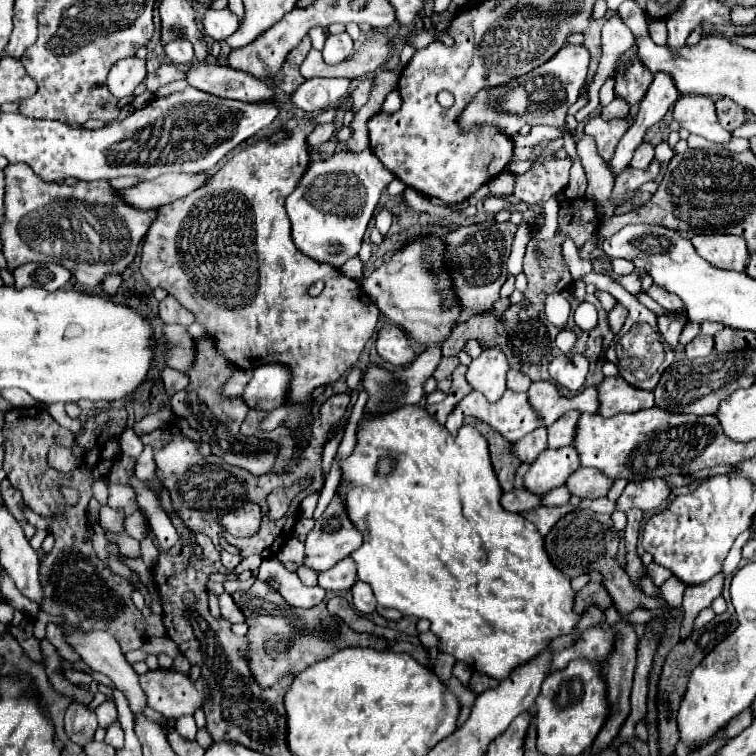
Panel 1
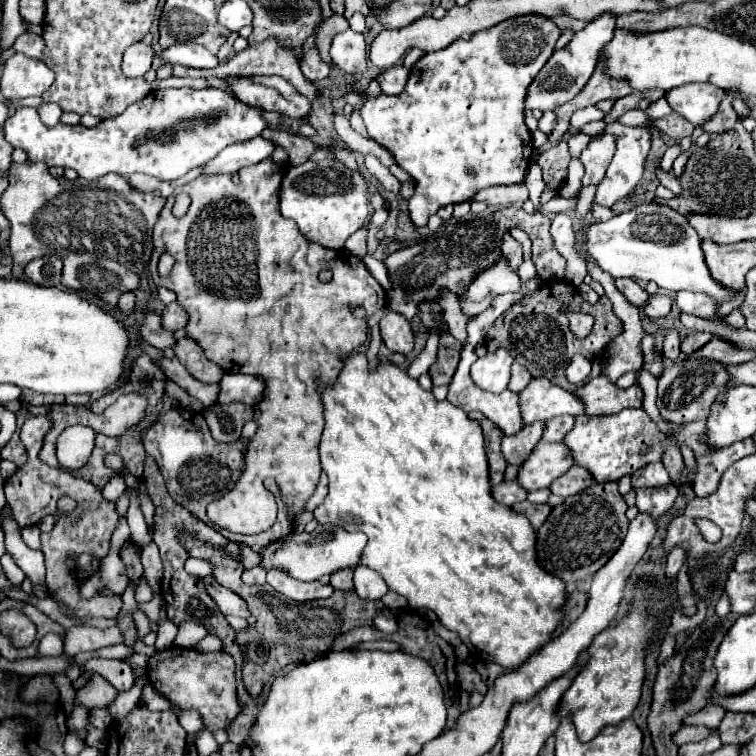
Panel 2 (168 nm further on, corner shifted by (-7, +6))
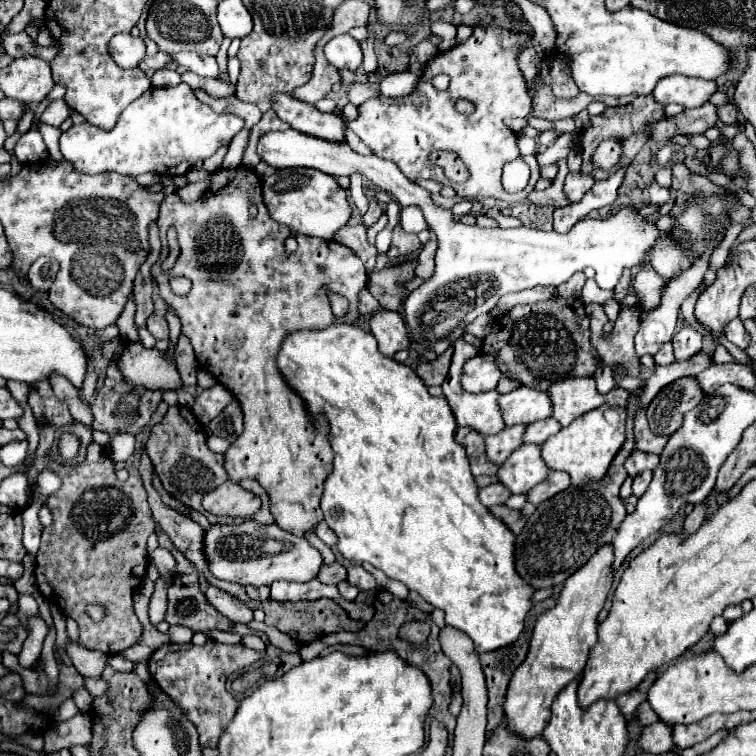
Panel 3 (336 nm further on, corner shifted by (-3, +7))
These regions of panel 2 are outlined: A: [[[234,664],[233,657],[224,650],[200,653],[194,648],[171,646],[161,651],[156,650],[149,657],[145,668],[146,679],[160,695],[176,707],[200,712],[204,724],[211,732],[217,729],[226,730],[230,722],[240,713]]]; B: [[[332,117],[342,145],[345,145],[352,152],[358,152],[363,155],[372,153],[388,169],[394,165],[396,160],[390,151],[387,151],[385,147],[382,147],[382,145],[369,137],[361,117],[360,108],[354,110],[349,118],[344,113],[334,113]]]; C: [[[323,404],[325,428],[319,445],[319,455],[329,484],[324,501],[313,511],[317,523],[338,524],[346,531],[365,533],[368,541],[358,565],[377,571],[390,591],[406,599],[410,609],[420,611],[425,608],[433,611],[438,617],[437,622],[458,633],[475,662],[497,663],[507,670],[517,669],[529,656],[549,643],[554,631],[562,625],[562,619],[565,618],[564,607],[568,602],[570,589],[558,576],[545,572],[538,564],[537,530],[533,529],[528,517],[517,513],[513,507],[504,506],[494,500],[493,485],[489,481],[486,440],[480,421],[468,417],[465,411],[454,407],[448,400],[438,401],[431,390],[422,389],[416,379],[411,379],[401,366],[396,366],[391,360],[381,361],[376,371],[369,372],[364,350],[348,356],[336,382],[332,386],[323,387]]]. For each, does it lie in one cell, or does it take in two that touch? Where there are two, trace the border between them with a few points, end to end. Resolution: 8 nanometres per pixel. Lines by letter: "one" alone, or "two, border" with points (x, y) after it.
A: one
B: two, border (349, 118), (350, 126), (359, 134), (370, 139)
C: one

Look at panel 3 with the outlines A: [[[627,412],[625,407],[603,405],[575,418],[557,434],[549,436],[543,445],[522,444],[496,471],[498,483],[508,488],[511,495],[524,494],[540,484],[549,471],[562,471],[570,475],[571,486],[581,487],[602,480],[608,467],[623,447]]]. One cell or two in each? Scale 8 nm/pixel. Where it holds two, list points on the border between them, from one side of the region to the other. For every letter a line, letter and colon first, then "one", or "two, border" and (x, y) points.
A: two, border (541, 445), (540, 457), (549, 470)

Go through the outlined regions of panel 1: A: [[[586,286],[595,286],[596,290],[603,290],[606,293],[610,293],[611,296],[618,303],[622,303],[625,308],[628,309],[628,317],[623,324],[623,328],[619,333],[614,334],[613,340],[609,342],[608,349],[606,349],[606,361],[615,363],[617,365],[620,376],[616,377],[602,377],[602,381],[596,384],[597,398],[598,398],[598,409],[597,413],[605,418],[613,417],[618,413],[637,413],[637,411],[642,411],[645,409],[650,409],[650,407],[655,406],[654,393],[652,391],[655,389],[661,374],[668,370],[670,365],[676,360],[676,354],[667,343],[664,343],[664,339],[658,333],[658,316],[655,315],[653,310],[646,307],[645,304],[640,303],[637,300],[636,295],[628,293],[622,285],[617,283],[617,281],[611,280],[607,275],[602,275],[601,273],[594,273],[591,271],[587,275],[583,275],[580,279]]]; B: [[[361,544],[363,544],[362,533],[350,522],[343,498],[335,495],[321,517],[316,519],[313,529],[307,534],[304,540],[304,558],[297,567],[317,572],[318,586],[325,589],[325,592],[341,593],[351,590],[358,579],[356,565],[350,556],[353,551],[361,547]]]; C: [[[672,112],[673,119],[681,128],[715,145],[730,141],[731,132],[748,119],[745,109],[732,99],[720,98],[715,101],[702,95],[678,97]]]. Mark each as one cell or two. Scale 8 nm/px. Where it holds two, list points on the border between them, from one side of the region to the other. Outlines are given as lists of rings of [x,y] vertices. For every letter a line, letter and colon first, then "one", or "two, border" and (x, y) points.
A: two, border (619, 376), (630, 385), (651, 392)
B: two, border (349, 558), (341, 559), (318, 574)
C: two, border (715, 101), (713, 103), (717, 120), (730, 132)

